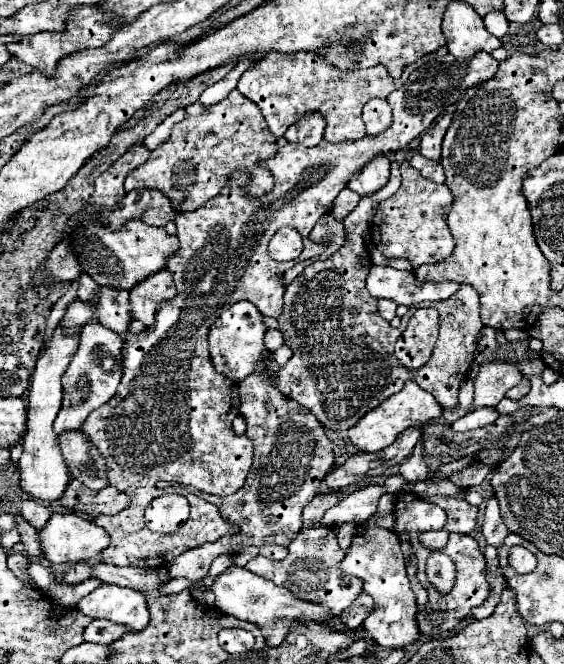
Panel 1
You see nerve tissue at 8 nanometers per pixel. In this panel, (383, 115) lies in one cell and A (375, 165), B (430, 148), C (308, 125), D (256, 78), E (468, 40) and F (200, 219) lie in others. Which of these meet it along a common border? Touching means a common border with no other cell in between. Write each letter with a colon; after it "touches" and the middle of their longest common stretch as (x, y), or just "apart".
A: apart
B: apart
C: apart
D: touches (363, 107)
E: apart
F: touches (388, 124)

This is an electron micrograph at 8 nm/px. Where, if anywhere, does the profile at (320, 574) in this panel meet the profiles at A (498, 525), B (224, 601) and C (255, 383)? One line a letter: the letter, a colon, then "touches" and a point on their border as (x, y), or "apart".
A: apart
B: touches (291, 591)
C: touches (302, 518)

